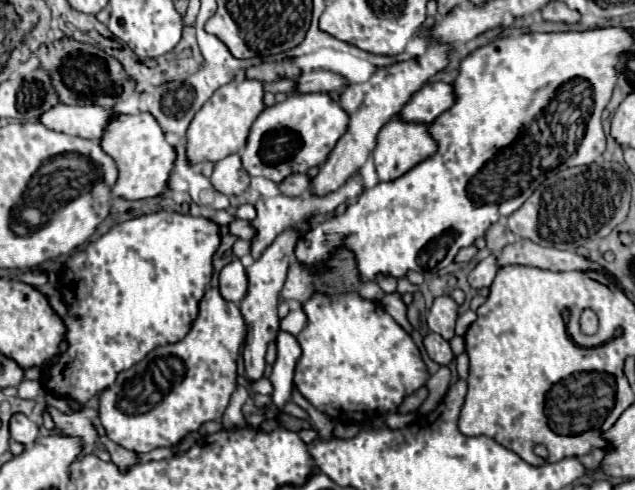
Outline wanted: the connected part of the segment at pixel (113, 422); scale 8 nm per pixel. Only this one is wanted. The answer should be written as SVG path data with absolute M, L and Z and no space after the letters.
M209 288L199 304L199 316L191 332L177 344L157 346L145 360L121 372L117 382L99 394L99 416L107 438L127 450L151 452L155 448L175 446L189 432L199 430L203 422L219 420L229 404L229 396L237 384L237 354L245 338L245 320L237 304L221 298L217 288Z

